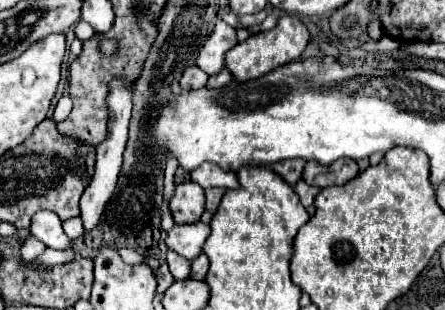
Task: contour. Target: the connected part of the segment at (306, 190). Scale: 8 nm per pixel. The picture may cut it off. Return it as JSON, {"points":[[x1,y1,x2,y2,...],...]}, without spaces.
{"points":[[301,180,301,182,297,182,295,192,297,192,297,196,301,198,301,204,305,206,305,210,307,210,309,214,313,214,313,212,315,212,315,198,317,198,317,194,319,194,321,190,315,188,315,186,309,186,309,184,305,184,305,182]]}

